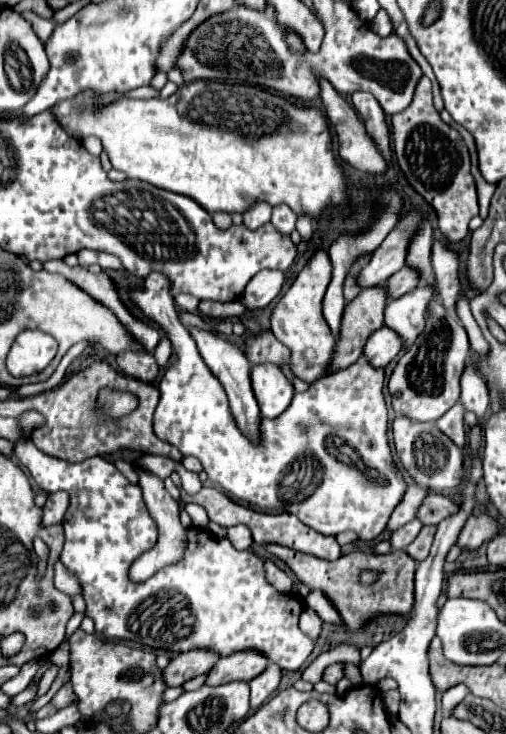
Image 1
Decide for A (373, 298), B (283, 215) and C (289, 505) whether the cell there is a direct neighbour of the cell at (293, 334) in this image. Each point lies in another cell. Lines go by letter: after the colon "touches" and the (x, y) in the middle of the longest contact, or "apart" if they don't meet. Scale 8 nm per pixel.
A: touches (332, 355)
B: apart
C: touches (316, 380)

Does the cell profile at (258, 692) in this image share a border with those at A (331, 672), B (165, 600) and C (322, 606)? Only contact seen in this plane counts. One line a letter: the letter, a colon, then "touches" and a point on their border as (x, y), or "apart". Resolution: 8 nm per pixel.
A: apart
B: touches (276, 664)
C: apart

